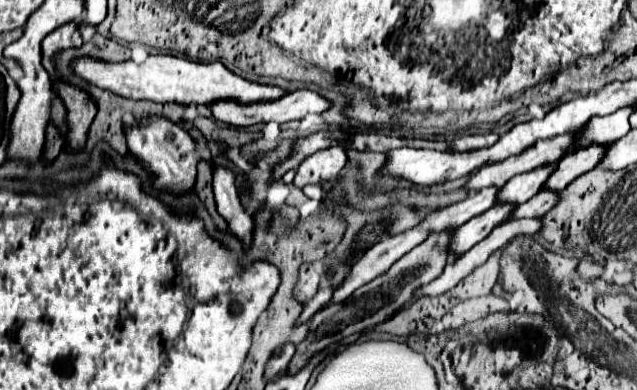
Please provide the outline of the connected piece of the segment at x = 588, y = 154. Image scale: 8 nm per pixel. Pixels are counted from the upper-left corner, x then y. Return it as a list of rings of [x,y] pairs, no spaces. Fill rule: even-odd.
[[[591,144],[587,148],[577,148],[569,152],[563,160],[559,160],[555,172],[547,178],[547,184],[543,184],[543,188],[563,190],[577,176],[593,170],[599,164],[603,152],[605,152],[605,146],[599,146],[599,144]]]

